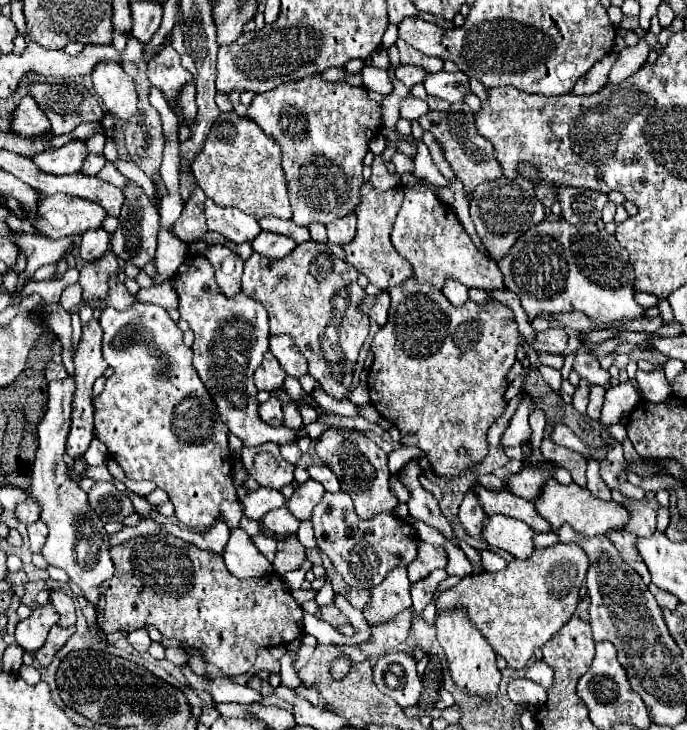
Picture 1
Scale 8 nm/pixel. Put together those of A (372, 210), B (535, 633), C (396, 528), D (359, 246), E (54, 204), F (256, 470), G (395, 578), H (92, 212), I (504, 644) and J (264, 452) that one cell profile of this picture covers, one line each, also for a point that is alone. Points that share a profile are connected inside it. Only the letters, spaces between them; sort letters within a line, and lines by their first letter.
A D
B I
C
E H
F J
G

